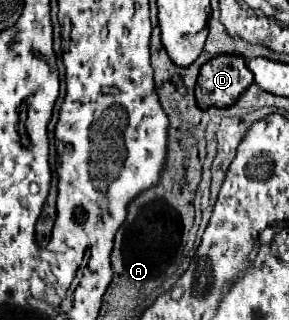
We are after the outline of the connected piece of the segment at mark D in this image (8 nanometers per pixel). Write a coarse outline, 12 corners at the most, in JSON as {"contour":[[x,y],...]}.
{"contour":[[219,55],[201,67],[197,105],[231,107],[251,85],[247,61]]}

